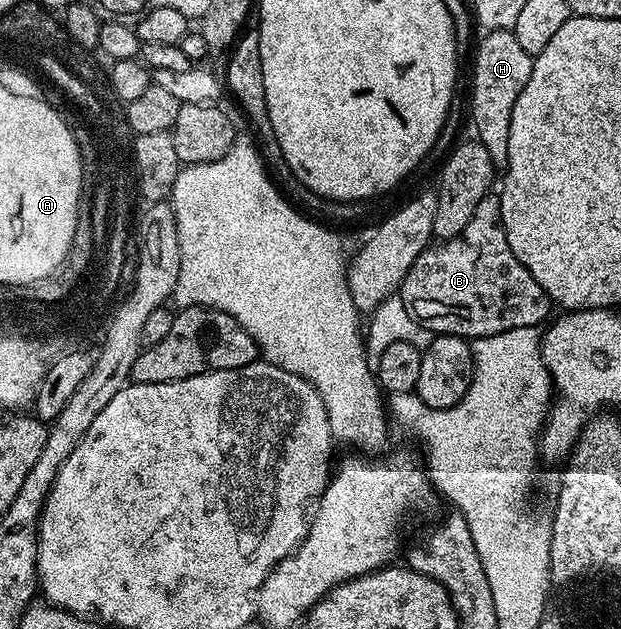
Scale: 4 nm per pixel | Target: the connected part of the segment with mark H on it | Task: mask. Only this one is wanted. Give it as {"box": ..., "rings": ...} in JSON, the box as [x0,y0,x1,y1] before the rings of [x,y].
{"box":[473,30,534,168],"rings":[[[490,30],[480,35],[481,43],[473,54],[473,126],[477,129],[476,141],[491,152],[494,167],[501,168],[508,163],[507,140],[511,140],[511,112],[515,108],[515,100],[519,100],[519,92],[531,80],[531,68],[534,55],[523,52],[519,40],[515,40],[512,30]]]}

